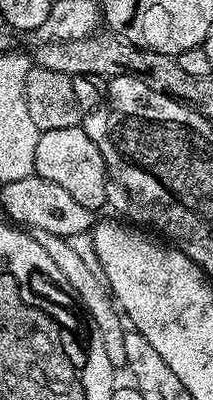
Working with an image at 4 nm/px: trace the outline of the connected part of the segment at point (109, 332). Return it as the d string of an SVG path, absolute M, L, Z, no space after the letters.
M34 231L33 236L49 256L53 256L53 264L57 264L57 269L61 271L61 276L65 284L75 294L79 305L83 307L91 323L95 325L95 331L101 336L101 341L105 344L105 353L109 355L109 364L113 368L126 367L125 360L125 318L121 313L116 301L111 297L111 291L104 279L97 272L93 272L83 261L77 257L77 252L69 248L66 238L53 236L53 232Z

